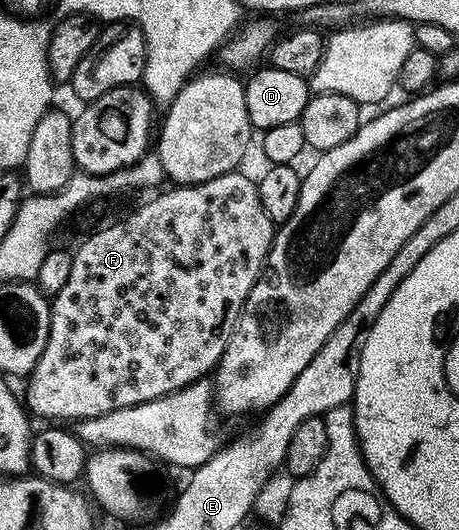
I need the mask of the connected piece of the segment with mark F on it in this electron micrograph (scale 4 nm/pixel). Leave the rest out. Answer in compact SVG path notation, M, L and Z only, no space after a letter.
M229 170L224 176L216 176L212 180L200 183L199 186L175 185L170 188L174 190L166 190L163 194L155 193L155 198L150 198L143 206L136 207L127 218L122 218L119 222L88 235L79 244L74 259L72 257L69 259L70 271L67 280L63 282L63 287L58 293L53 295L50 304L48 344L36 368L28 375L30 383L26 386L24 402L31 415L39 414L42 418L55 418L58 421L55 423L58 424L73 424L85 418L104 416L113 410L151 402L163 398L165 394L175 394L177 390L183 390L185 386L205 379L217 367L219 360L224 356L224 348L236 328L240 312L248 300L248 292L252 292L266 265L266 257L276 233L276 223L270 219L268 212L264 212L264 204L260 204L257 181L242 173L238 170Z

